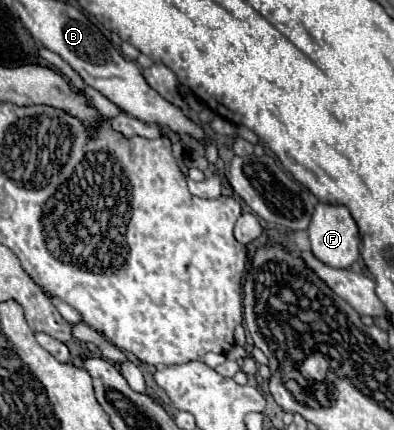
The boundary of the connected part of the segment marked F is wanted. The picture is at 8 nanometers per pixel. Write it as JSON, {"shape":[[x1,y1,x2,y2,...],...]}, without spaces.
{"shape":[[318,204,312,216,312,222,308,226,308,234,310,234,310,242,312,242,312,254,324,262,326,266,334,266,334,268,350,268,360,252,358,252,358,226,354,222,354,218,350,216,346,206,330,206,330,204]]}

